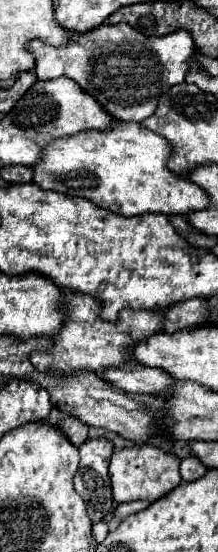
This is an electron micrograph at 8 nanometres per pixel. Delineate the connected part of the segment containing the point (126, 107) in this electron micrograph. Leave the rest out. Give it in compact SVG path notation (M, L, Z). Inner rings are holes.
M121 21L117 25L105 23L89 33L75 33L71 37L71 41L63 47L53 47L39 39L33 39L33 41L29 41L27 49L35 55L35 75L39 79L49 81L49 79L57 79L61 75L69 77L85 93L89 93L111 117L121 119L121 121L137 121L137 123L141 123L155 111L159 97L163 93L167 93L169 87L183 83L183 79L189 71L189 63L195 57L195 45L187 31L173 31L169 35L161 35L161 37L147 37L147 35L139 33L137 29L133 29L131 25L127 25L125 21Z

